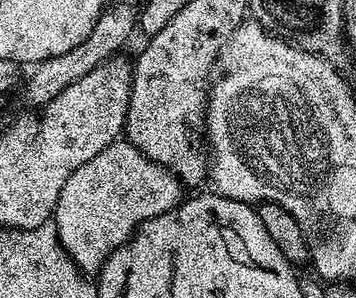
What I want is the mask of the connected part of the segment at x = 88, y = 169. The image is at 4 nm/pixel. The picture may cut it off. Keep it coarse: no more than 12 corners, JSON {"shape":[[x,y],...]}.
{"shape":[[127,140],[74,171],[54,211],[85,275],[165,210]]}

